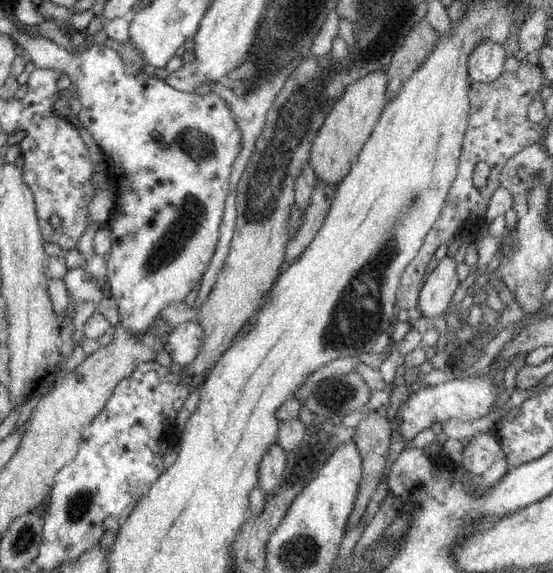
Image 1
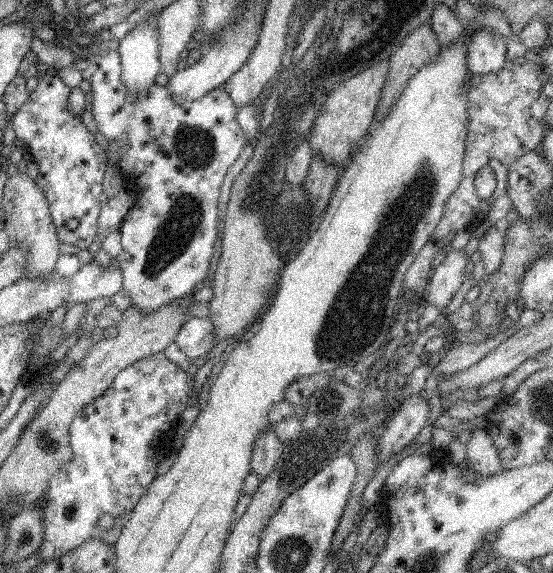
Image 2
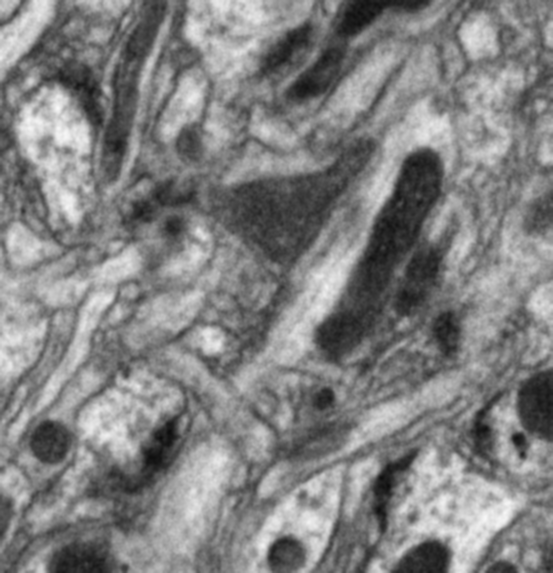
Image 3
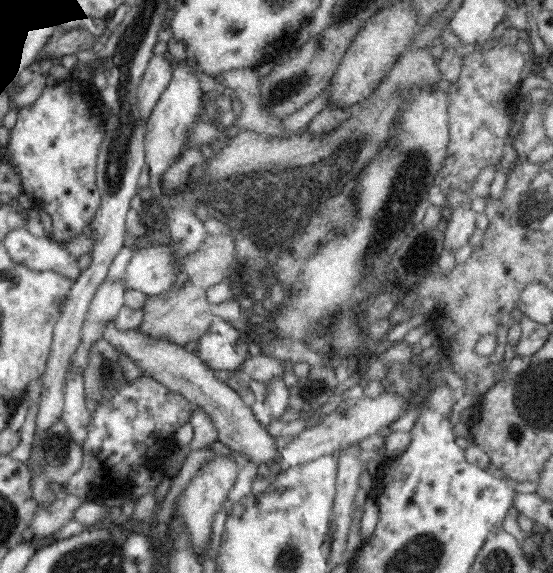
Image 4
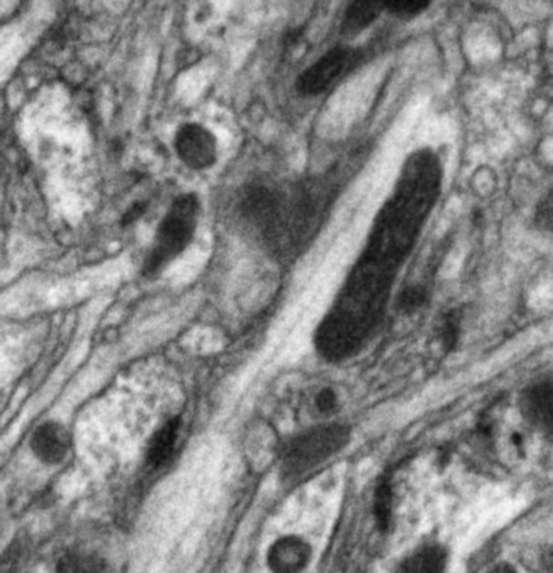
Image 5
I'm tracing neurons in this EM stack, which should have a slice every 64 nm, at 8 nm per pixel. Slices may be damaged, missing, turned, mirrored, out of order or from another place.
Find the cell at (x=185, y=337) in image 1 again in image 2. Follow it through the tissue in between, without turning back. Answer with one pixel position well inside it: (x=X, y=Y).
(x=195, y=338)

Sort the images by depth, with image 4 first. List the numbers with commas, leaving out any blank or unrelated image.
4, 3, 5, 2, 1

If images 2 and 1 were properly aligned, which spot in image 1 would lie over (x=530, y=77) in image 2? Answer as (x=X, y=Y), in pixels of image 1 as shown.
(x=526, y=81)

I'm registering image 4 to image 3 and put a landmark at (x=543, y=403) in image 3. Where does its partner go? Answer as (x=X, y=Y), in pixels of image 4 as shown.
(x=539, y=393)

